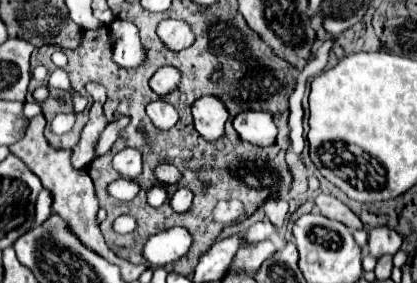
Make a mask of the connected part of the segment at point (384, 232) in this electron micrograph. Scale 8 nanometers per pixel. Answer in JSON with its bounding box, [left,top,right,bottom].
[367,226,401,258]

